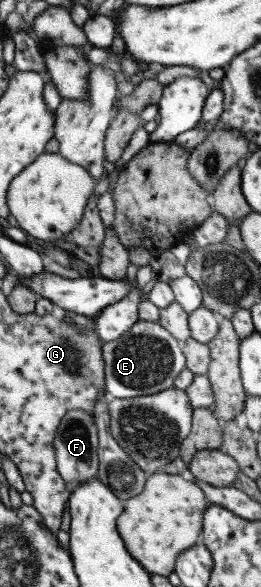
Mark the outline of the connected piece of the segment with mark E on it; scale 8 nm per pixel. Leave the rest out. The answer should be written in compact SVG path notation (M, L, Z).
M138 320L120 337L103 342L101 349L106 396L119 399L150 396L173 388L174 378L185 367L180 343L157 321Z

